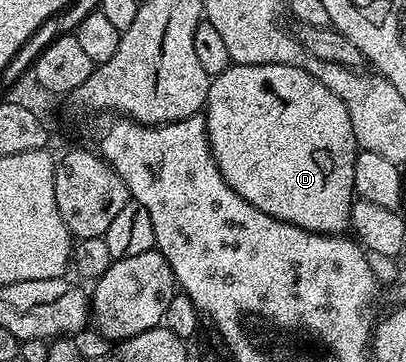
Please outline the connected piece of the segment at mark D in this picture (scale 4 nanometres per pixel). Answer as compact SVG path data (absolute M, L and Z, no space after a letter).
M246 64L245 66L231 65L226 72L222 72L212 79L208 104L206 107L206 121L208 124L208 143L212 149L214 160L220 169L220 175L254 208L266 212L283 222L294 224L298 228L306 228L312 234L339 234L343 235L349 229L352 221L352 204L356 189L354 188L354 164L358 147L354 128L350 124L350 112L346 112L346 104L326 84L322 84L313 74L308 73L300 66L286 64Z

